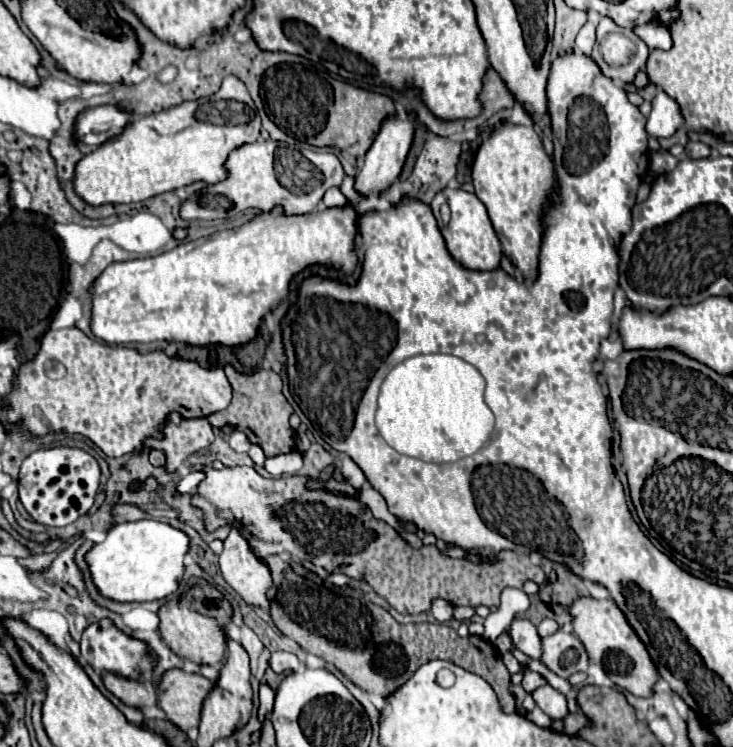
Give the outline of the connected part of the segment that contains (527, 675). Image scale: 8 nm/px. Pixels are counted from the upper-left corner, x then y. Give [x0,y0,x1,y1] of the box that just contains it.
[522,672,546,692]

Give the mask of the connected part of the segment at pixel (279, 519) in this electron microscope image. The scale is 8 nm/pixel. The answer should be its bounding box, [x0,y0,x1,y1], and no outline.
[190,466,546,614]

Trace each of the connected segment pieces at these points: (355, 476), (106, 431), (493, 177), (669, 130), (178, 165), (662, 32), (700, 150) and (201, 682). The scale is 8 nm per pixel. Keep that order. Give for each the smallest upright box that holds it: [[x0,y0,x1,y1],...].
[[340,454,366,488],[4,328,232,458],[472,122,554,280],[646,90,684,138],[74,76,260,206],[634,24,672,50],[684,142,710,158],[158,670,212,730]]

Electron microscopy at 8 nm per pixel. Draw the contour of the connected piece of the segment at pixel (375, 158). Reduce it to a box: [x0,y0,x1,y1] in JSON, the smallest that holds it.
[356,112,416,196]

